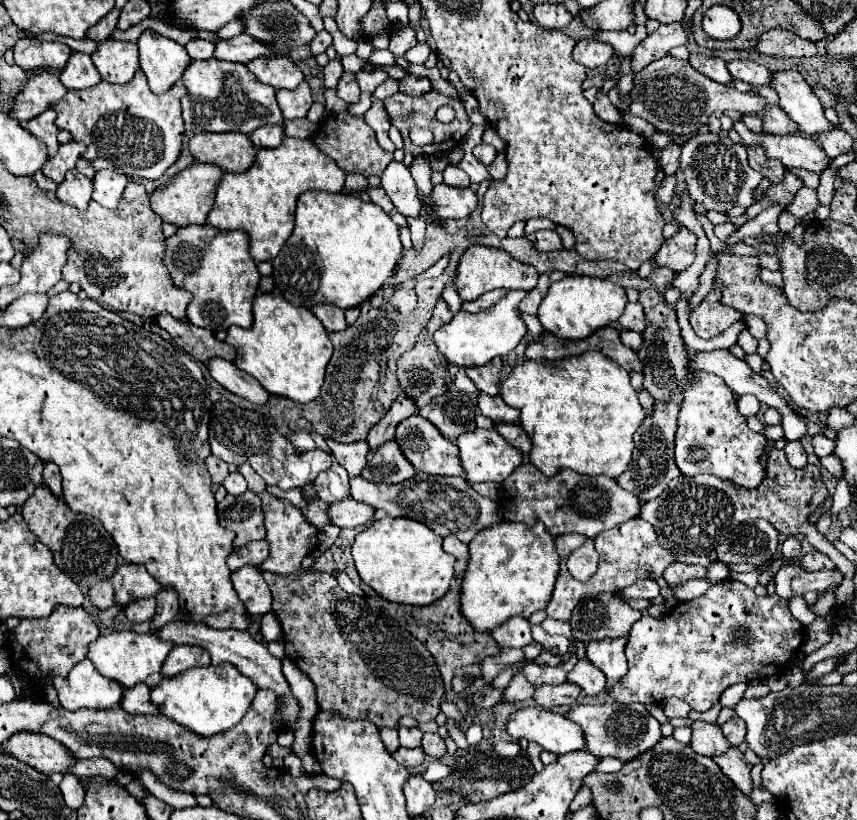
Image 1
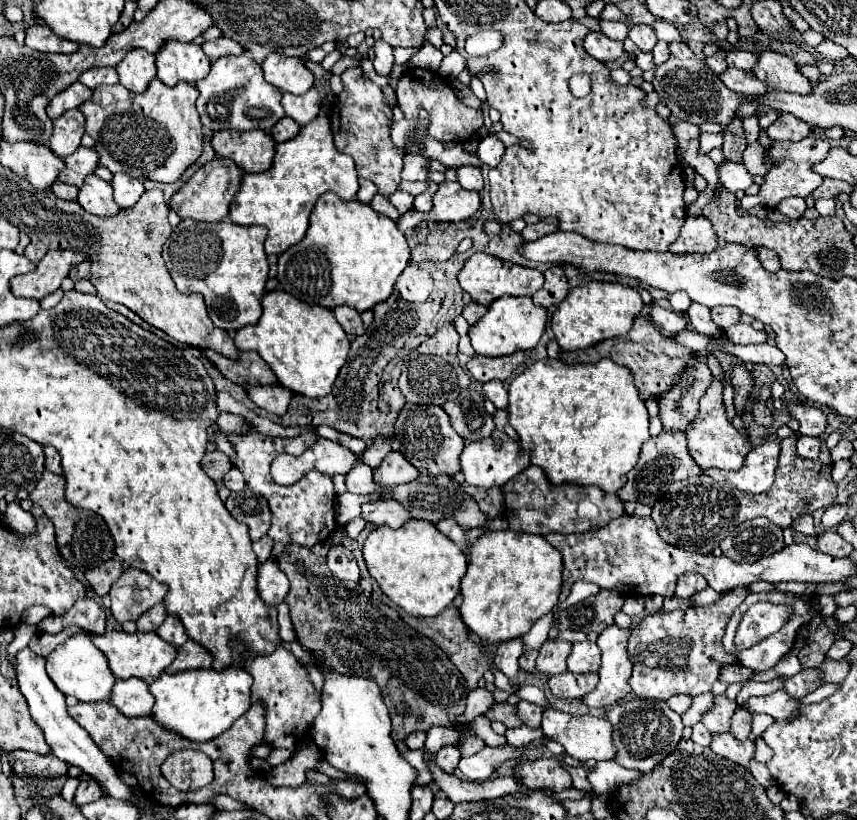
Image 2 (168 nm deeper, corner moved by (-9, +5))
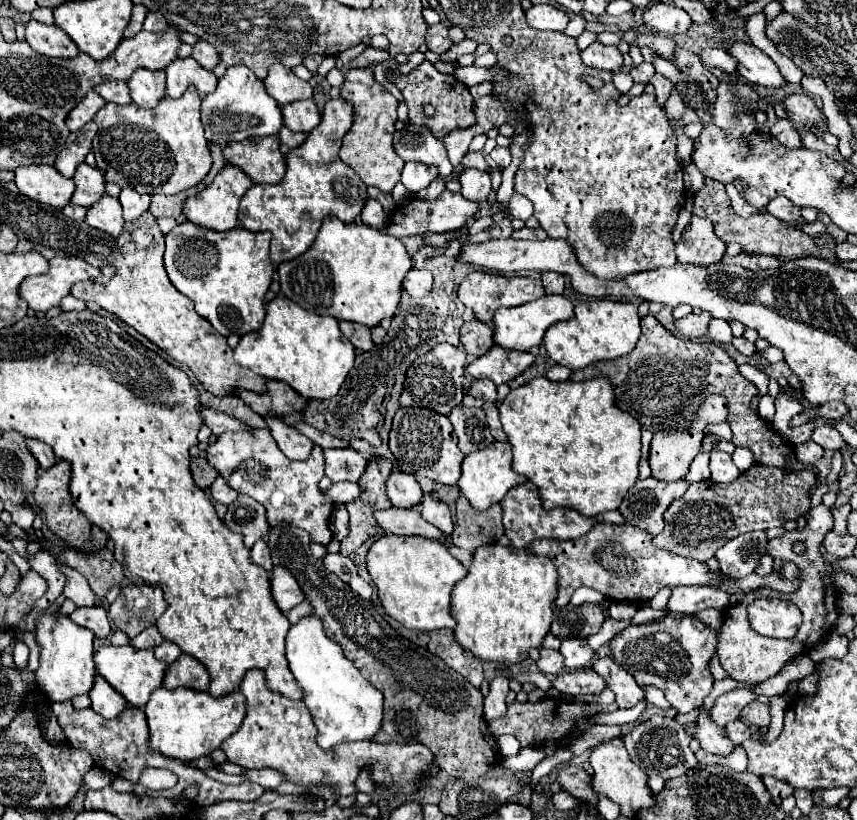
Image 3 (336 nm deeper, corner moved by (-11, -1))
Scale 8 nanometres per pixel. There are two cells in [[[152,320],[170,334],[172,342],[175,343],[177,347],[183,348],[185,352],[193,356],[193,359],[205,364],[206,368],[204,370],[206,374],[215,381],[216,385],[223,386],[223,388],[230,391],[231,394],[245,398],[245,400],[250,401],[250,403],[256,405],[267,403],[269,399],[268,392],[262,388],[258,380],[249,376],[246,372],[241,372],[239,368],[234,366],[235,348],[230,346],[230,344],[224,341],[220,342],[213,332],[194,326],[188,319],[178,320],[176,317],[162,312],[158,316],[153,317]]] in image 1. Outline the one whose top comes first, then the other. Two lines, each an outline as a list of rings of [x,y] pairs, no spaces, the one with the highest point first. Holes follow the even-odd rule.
[[[164,312],[152,320],[170,334],[172,342],[177,347],[183,348],[198,362],[205,364],[208,359],[217,358],[233,363],[235,348],[227,342],[220,342],[213,332],[194,326],[188,319],[178,320]]]
[[[213,358],[208,359],[205,366],[206,374],[215,381],[215,384],[223,386],[231,394],[245,398],[256,405],[267,403],[268,392],[262,388],[258,380],[246,372],[241,372],[233,363],[224,359]]]

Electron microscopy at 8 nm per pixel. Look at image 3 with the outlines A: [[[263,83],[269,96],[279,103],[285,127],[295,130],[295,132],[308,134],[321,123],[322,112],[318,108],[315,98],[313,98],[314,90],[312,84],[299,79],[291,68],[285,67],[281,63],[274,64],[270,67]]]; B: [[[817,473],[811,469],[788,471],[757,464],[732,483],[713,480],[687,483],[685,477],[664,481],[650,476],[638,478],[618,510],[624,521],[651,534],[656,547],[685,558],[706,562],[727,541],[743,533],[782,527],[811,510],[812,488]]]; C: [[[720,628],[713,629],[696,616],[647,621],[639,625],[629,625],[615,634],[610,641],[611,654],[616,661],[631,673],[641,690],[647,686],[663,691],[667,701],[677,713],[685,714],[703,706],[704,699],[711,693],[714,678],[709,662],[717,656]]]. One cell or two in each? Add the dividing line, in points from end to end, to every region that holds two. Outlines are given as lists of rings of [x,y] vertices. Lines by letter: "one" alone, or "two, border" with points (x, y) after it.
A: two, border (312, 98), (294, 100), (280, 106)
B: two, border (690, 485), (679, 498), (676, 498), (665, 509), (662, 514), (663, 527), (654, 538)
C: one

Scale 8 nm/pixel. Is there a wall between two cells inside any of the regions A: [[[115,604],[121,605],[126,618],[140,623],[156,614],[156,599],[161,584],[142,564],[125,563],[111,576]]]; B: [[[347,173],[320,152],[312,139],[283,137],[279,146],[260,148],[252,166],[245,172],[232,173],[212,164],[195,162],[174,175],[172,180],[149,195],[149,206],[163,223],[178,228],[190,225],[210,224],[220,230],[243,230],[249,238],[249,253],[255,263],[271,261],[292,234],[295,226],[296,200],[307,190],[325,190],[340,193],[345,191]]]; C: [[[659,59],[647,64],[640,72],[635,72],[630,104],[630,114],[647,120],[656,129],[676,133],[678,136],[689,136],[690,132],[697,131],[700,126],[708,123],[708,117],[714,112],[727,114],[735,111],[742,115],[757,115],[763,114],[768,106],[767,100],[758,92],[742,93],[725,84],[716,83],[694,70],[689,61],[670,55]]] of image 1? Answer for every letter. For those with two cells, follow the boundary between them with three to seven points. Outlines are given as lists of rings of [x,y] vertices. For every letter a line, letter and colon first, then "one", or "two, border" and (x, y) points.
A: two, border (154, 597), (147, 596), (132, 599), (124, 608)
B: two, border (224, 171), (215, 189), (211, 207), (206, 214), (207, 223)
C: one

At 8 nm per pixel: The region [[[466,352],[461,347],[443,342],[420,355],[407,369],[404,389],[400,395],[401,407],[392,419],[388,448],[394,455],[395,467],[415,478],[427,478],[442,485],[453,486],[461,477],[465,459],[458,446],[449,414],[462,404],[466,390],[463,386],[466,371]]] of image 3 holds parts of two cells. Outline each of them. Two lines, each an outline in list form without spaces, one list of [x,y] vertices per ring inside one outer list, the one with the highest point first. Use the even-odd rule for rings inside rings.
[[[443,342],[435,345],[434,349],[420,355],[407,369],[404,389],[400,395],[401,407],[425,407],[449,416],[454,407],[462,404],[466,390],[463,386],[466,371],[466,352],[461,347]]]
[[[400,407],[392,419],[388,436],[388,448],[394,455],[395,467],[415,478],[427,478],[442,485],[453,486],[461,477],[465,459],[458,446],[453,424],[448,416],[440,415],[425,407]]]

